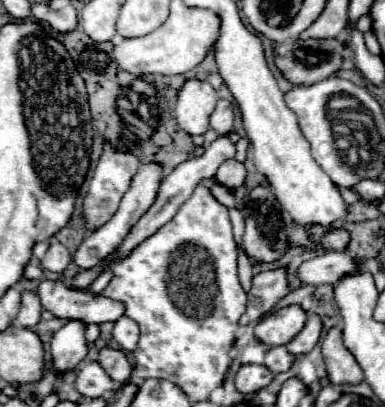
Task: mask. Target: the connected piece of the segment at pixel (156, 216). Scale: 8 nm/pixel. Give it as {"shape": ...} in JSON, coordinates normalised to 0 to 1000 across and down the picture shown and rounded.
{"shape":[[[577,332],[577,337],[566,337],[545,361],[535,361],[535,371],[530,371],[530,381],[525,386],[499,386],[499,391],[488,391],[488,396],[478,396],[478,400],[468,400],[442,430],[431,430],[426,440],[421,440],[421,455],[416,455],[416,469],[410,469],[410,484],[405,484],[405,494],[400,494],[400,504],[343,553],[343,563],[332,568],[332,577],[322,582],[322,592],[306,602],[306,612],[296,617],[296,622],[286,622],[281,631],[270,631],[249,656],[239,656],[239,661],[223,661],[223,666],[208,666],[203,676],[192,676],[187,681],[187,690],[182,690],[182,705],[187,710],[197,710],[197,715],[223,715],[223,710],[234,710],[234,700],[296,646],[296,641],[317,641],[317,636],[327,636],[374,587],[384,587],[390,577],[400,577],[421,553],[431,553],[457,523],[462,523],[462,514],[468,514],[468,504],[473,499],[483,499],[488,489],[494,489],[494,479],[499,479],[499,469],[504,469],[504,459],[525,445],[525,440],[540,440],[540,435],[556,435],[561,430],[561,415],[571,410],[571,400],[582,400],[587,391],[603,391],[613,381],[613,361],[597,351],[597,342],[587,337],[587,332]]]}

